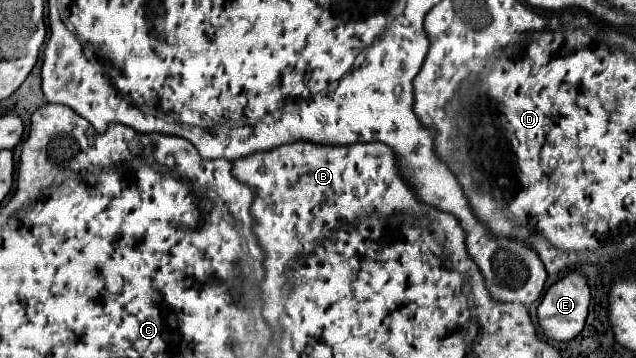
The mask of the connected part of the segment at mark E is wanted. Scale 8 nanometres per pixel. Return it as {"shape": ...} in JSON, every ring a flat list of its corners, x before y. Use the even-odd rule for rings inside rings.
{"shape":[[571,272,565,278,557,280,541,298,541,304,537,308,537,322,543,328,545,338,555,340,555,342,569,342,573,338,577,338,585,326,585,318,587,318,587,308,591,302,591,294,589,294,589,286,583,274,579,272]]}

